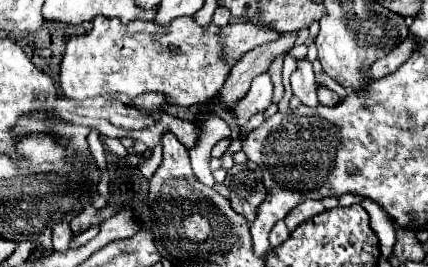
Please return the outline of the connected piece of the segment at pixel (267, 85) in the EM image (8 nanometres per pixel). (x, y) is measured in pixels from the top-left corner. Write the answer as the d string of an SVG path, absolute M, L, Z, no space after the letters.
M261 73L253 79L249 93L235 105L235 113L239 117L241 127L247 123L247 119L257 113L263 111L271 105L273 101L273 81L269 73Z

